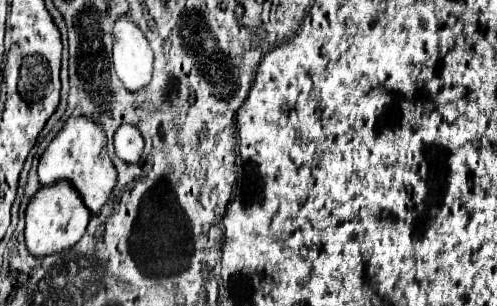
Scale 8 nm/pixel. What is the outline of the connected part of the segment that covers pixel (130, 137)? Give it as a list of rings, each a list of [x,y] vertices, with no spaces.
[[[119,126],[119,130],[115,132],[115,154],[125,162],[137,162],[141,158],[143,136],[135,126]]]

